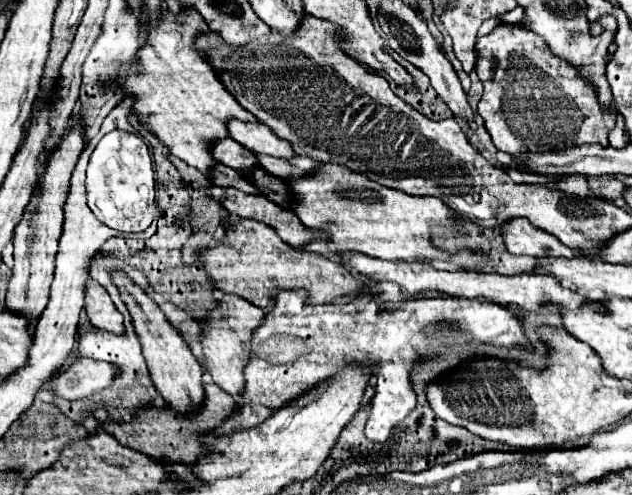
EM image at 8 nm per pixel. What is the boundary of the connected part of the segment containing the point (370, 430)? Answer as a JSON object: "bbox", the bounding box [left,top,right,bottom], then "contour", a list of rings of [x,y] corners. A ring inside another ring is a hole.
{"bbox":[213,290,533,444],"contour":[[[305,290],[279,292],[275,296],[275,306],[265,310],[265,320],[255,330],[249,364],[245,368],[247,390],[239,402],[239,410],[213,434],[221,436],[265,422],[271,412],[277,412],[291,400],[311,392],[325,380],[329,382],[339,368],[355,362],[367,370],[369,384],[373,382],[371,386],[375,392],[371,398],[371,414],[365,424],[365,436],[373,444],[385,444],[391,438],[391,430],[407,418],[417,404],[415,390],[411,388],[413,366],[435,358],[427,344],[427,326],[447,326],[449,332],[455,334],[455,338],[445,338],[443,346],[481,342],[489,346],[519,346],[529,352],[533,350],[523,332],[523,318],[515,316],[511,308],[493,302],[469,298],[421,298],[409,300],[409,306],[405,308],[373,308],[369,314],[361,316],[355,314],[355,300],[311,306],[307,304]]]}

